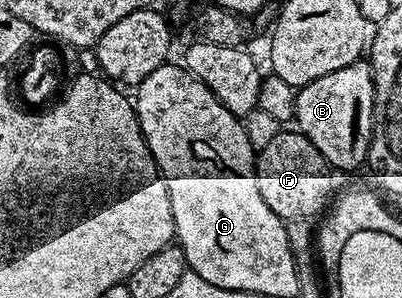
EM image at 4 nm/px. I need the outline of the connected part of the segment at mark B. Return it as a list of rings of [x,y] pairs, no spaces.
[[[368,61],[352,62],[347,68],[327,72],[327,76],[300,87],[295,126],[338,171],[364,167],[373,139],[373,73]]]

